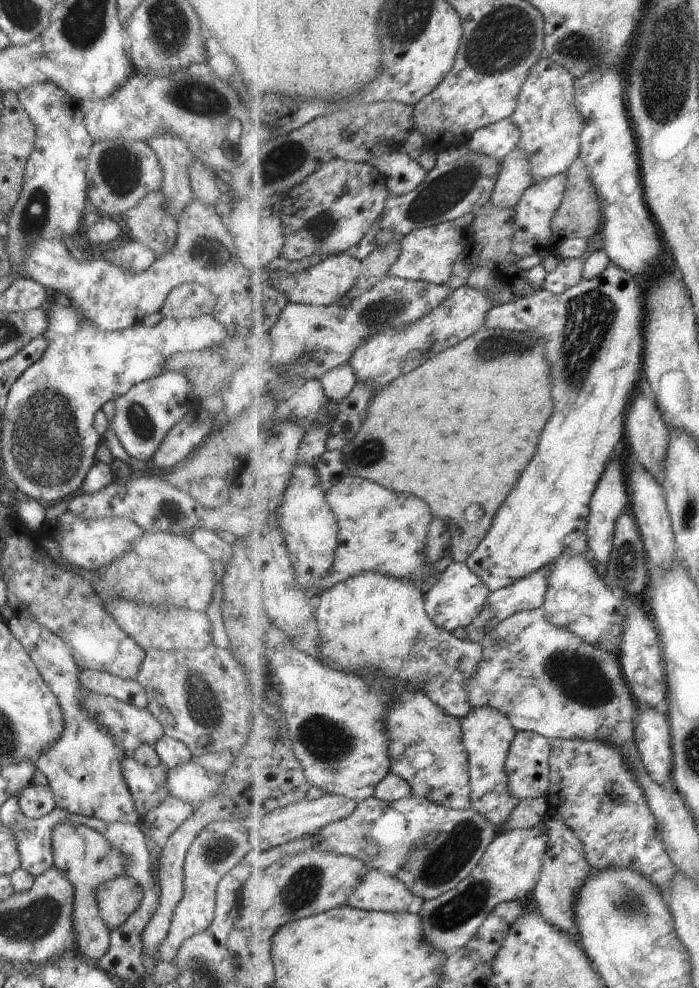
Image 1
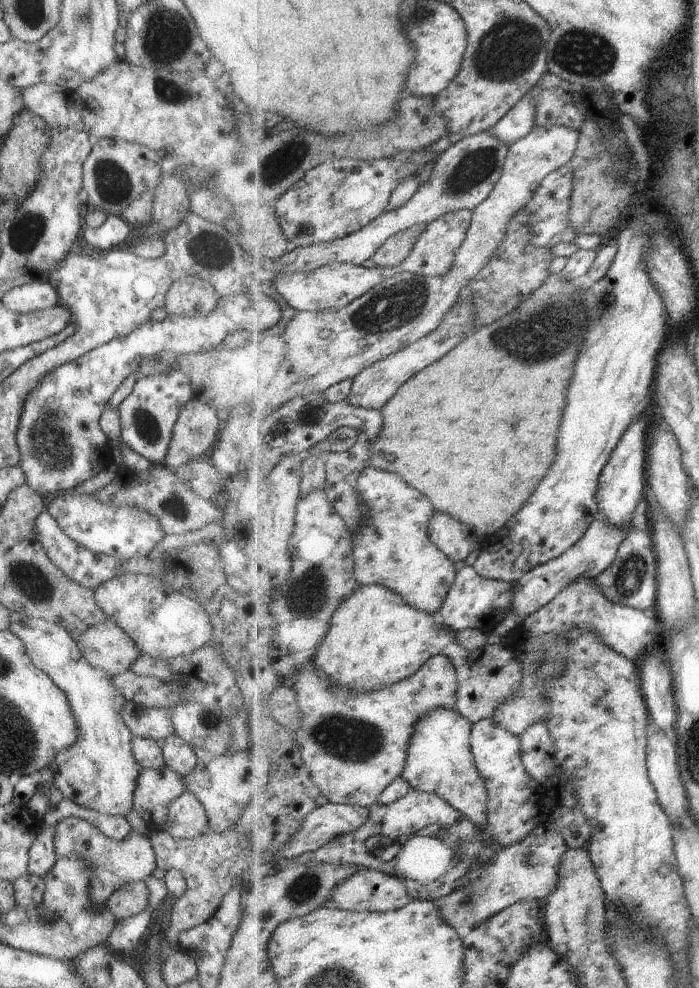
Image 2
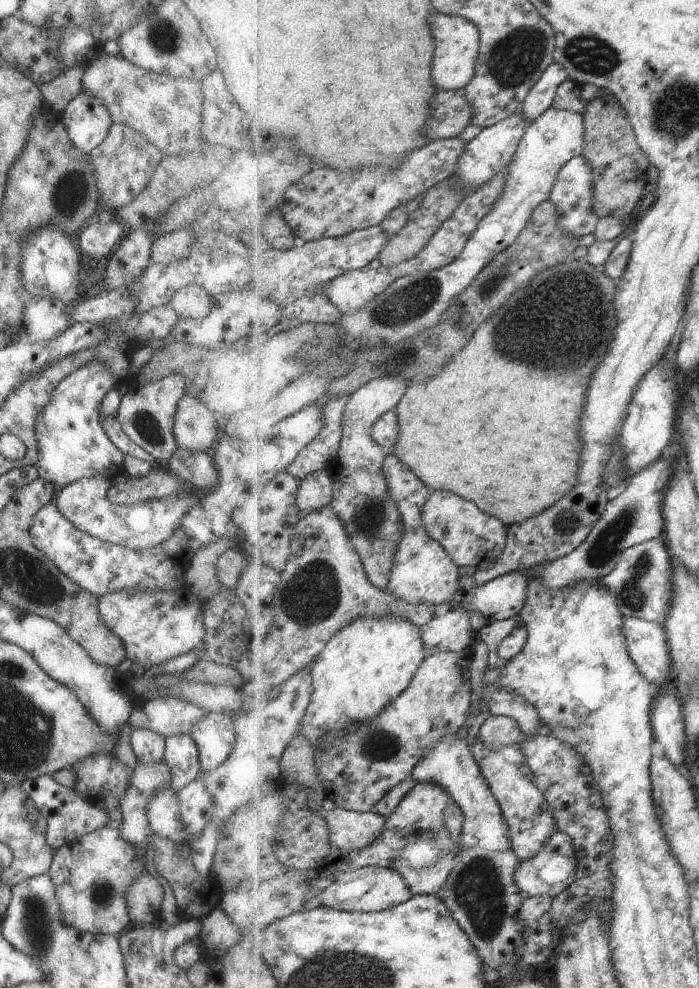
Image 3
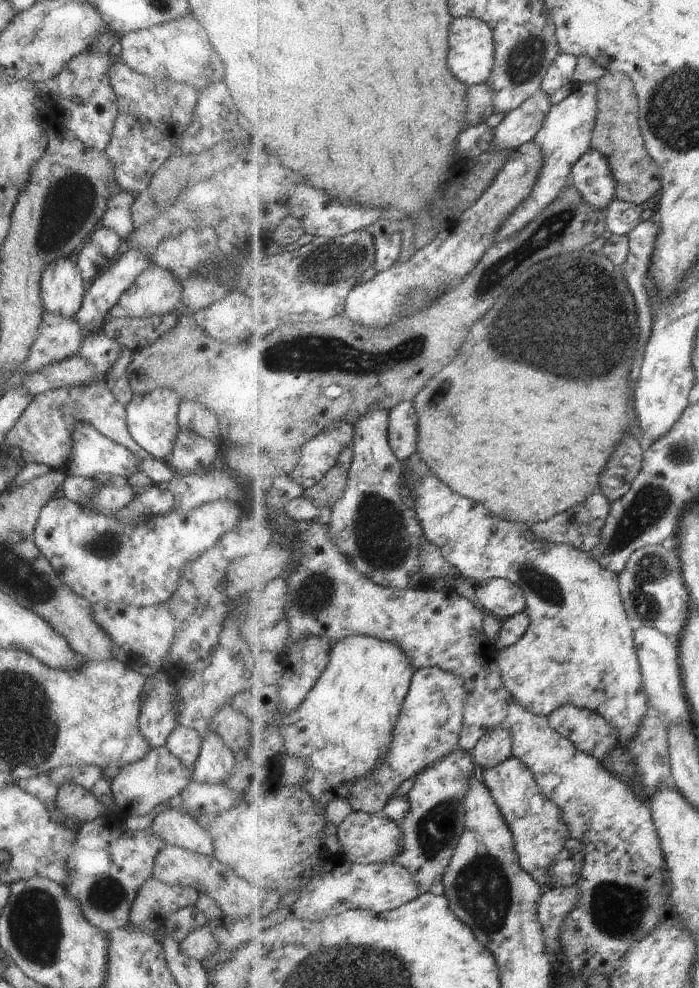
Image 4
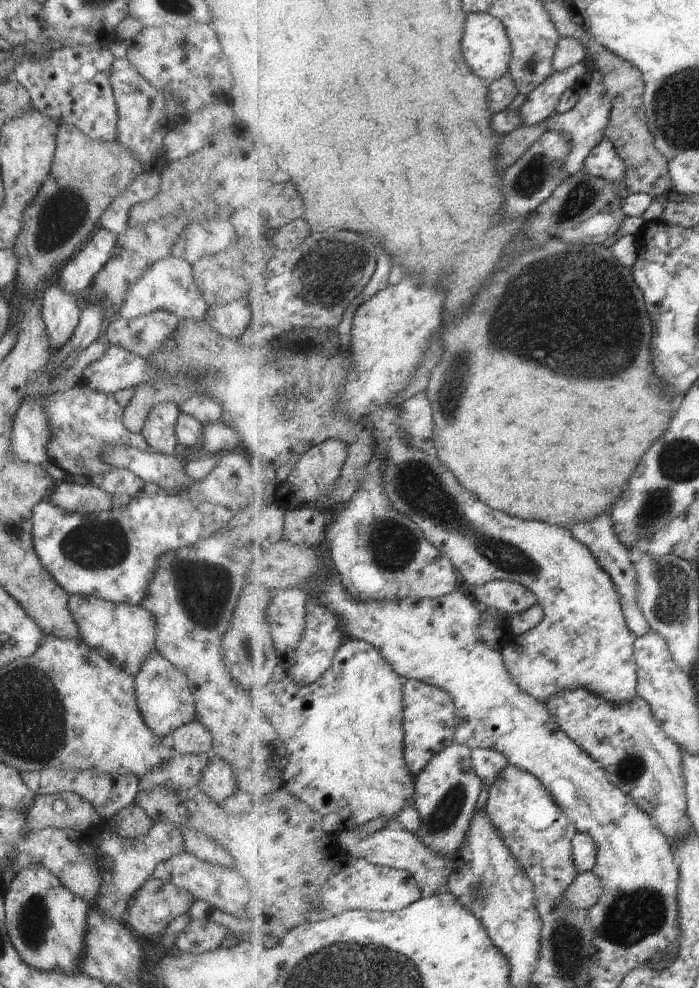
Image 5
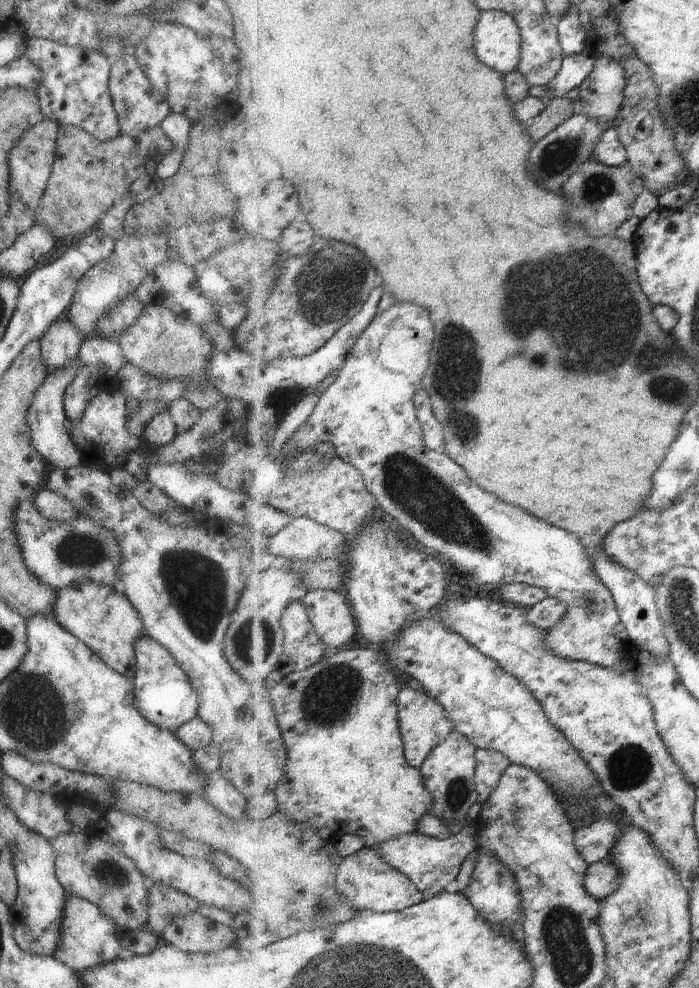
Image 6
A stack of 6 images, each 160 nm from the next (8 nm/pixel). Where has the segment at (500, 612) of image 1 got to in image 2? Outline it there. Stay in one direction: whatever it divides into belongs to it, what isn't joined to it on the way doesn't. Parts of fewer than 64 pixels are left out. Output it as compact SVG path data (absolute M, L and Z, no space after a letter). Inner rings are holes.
M645 510L643 512L640 511L638 515L633 516L631 523L620 527L619 525L611 524L611 521L608 521L607 517L600 512L598 518L590 526L590 530L573 548L570 548L559 558L531 569L522 576L521 580L517 581L514 608L510 612L514 612L520 618L525 619L547 606L564 588L567 588L580 577L596 579L599 575L602 575L618 558L619 549L630 536L632 529L639 525L647 528L646 515L647 512Z

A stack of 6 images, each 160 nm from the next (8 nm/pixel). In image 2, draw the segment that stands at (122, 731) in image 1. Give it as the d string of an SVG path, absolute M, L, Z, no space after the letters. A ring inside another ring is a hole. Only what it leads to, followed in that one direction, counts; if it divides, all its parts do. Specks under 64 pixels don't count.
M125 701L118 713L133 737L160 742L174 732L167 708L145 708L134 702Z

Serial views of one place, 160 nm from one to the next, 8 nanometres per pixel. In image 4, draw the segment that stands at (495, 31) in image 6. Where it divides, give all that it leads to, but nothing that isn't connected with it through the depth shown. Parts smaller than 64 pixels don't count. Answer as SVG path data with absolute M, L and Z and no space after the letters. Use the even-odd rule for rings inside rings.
M455 17L451 26L451 72L469 86L485 84L494 71L496 42L494 30L479 17Z

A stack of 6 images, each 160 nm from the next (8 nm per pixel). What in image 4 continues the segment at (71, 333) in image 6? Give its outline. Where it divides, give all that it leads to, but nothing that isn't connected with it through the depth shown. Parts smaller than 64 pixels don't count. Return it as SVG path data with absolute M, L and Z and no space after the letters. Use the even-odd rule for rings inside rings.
M67 257L52 260L43 269L39 281L44 310L73 319L85 292L83 283L77 267Z

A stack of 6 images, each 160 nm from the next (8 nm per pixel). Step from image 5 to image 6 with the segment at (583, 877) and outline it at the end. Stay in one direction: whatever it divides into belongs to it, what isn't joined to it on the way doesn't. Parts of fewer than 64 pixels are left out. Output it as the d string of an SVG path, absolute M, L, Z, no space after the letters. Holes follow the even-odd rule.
M603 859L590 864L586 876L586 889L603 902L620 889L621 881L620 868L611 859Z

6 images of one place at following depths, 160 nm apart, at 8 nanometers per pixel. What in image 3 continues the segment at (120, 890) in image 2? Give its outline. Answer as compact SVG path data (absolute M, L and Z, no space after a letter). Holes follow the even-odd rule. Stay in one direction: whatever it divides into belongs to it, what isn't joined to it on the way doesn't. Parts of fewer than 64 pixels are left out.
M146 872L126 888L124 899L131 925L149 925L160 911L164 897L161 880Z

